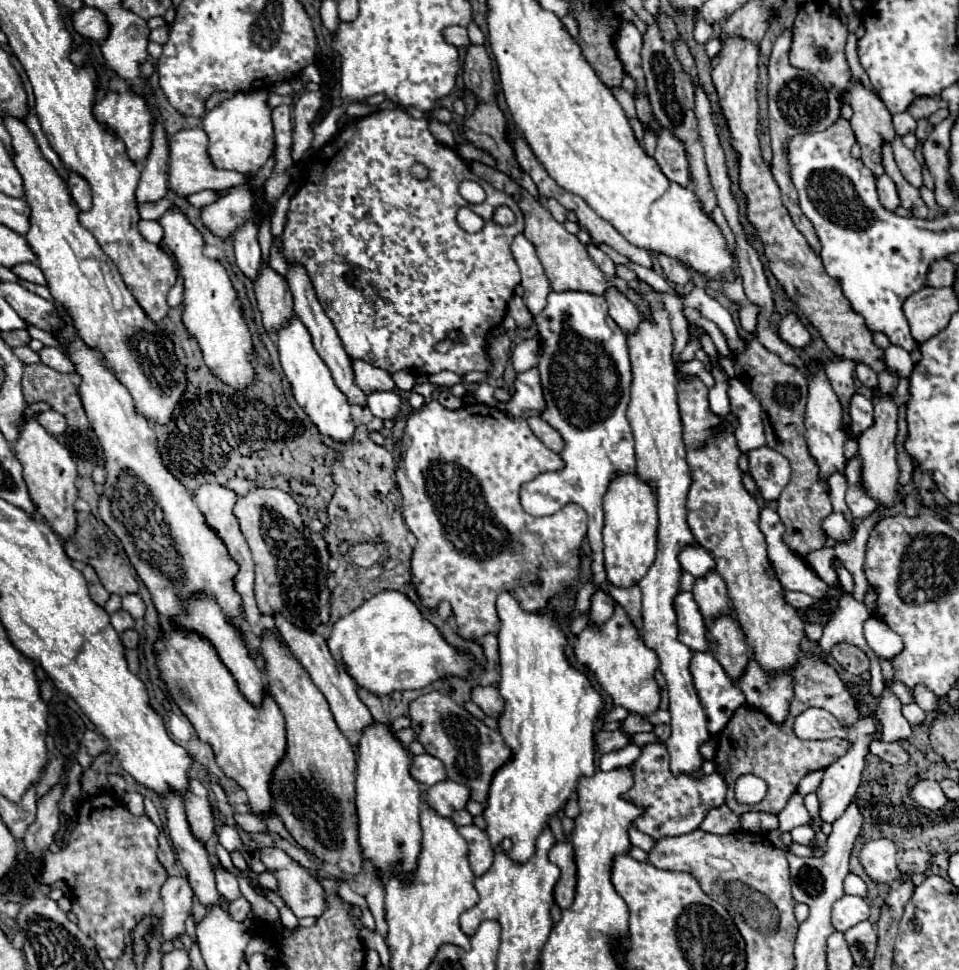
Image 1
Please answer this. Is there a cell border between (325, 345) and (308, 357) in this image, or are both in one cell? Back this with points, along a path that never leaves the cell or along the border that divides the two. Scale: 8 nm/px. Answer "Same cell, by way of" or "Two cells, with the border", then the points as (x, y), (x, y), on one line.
Two cells, with the border (294, 315), (298, 316), (308, 329), (316, 352), (318, 352), (320, 358), (324, 360), (324, 364), (330, 369), (336, 386), (346, 395), (351, 406)

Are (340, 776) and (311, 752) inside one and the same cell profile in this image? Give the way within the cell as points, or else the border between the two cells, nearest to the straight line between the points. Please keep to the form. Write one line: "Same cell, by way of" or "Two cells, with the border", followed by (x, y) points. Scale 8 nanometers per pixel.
Same cell, by way of (328, 763)

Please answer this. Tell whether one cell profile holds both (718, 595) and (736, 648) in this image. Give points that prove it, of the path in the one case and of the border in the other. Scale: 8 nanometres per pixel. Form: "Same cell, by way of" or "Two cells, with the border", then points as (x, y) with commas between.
Two cells, with the border (708, 626), (710, 624), (713, 624), (714, 620), (717, 620), (718, 618), (723, 618), (725, 615), (735, 615)

